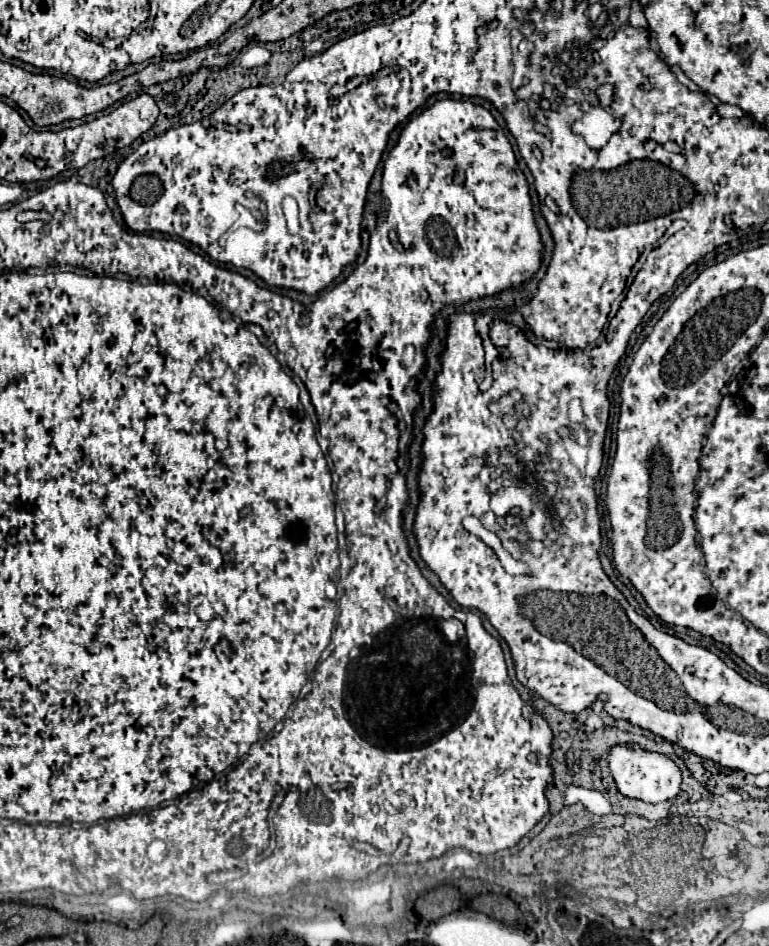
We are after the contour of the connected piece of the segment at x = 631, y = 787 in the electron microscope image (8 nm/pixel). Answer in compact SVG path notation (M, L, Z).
M615 744L609 748L607 764L609 764L611 776L613 776L619 792L627 798L637 798L643 802L657 804L657 802L675 798L681 792L681 782L683 782L681 768L665 754L657 754L657 752L645 750L641 746L629 748L627 744Z

